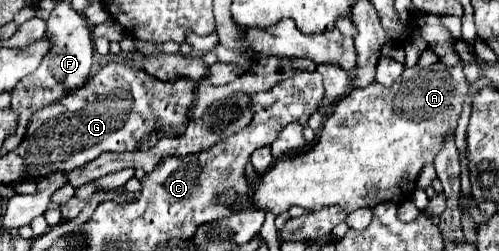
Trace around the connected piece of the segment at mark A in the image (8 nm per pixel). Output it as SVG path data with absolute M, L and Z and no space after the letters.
M436 63L432 67L410 67L410 69L404 69L404 73L400 75L400 79L396 81L396 85L392 87L382 87L382 85L368 85L364 89L356 89L352 91L350 95L342 97L342 101L334 107L332 115L326 119L324 127L320 129L318 133L318 141L306 151L306 153L300 153L300 155L288 155L288 157L282 157L278 159L268 171L260 173L258 181L254 181L252 185L248 183L248 207L254 207L254 209L260 209L264 213L282 213L282 211L288 211L292 205L298 205L298 207L304 207L308 211L316 211L316 209L322 209L322 207L330 207L330 205L340 205L346 213L350 213L352 209L360 209L360 207L376 207L378 203L384 203L384 201L390 201L390 203L396 203L396 205L402 205L410 195L412 191L416 189L416 177L420 173L420 169L426 165L426 163L432 163L434 157L438 155L440 147L442 147L442 141L444 141L444 135L448 131L454 131L456 129L456 123L458 123L458 117L460 117L460 111L462 111L462 103L464 103L464 95L468 93L470 89L470 83L464 79L464 71L462 67L446 67L444 63Z

